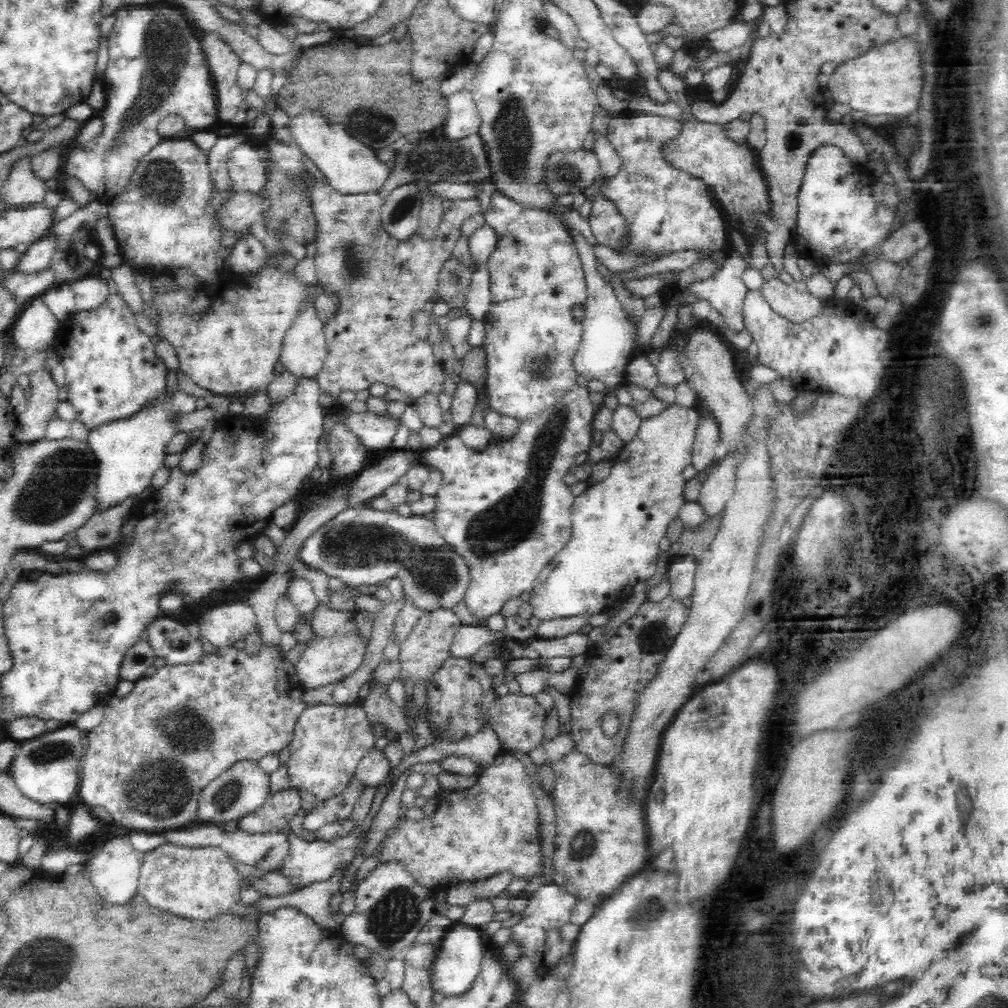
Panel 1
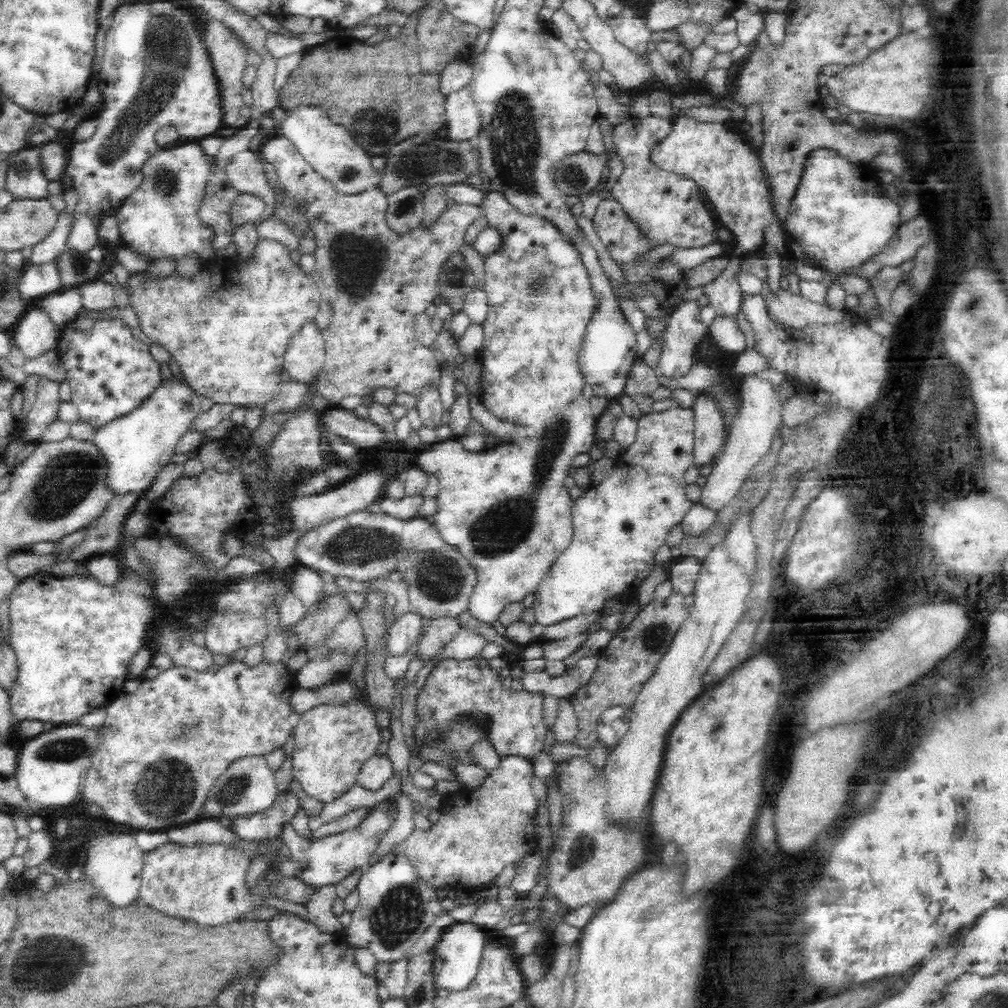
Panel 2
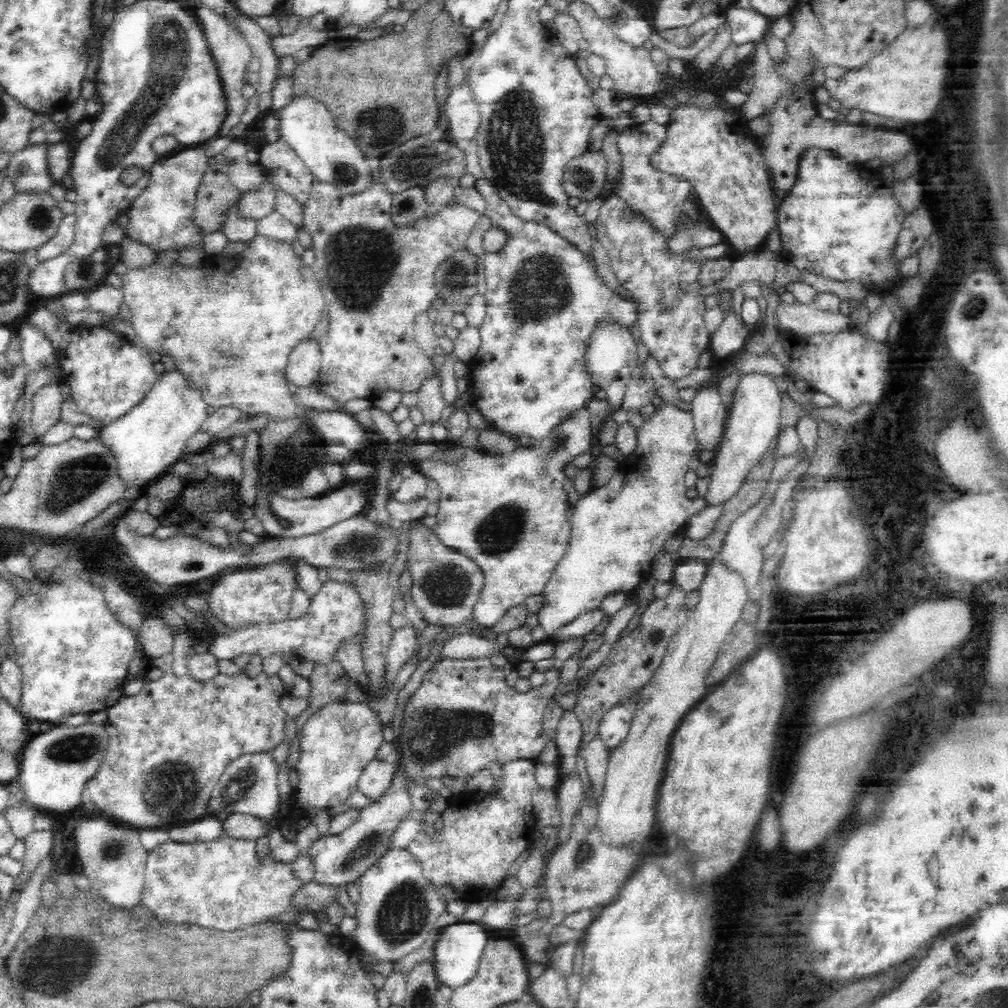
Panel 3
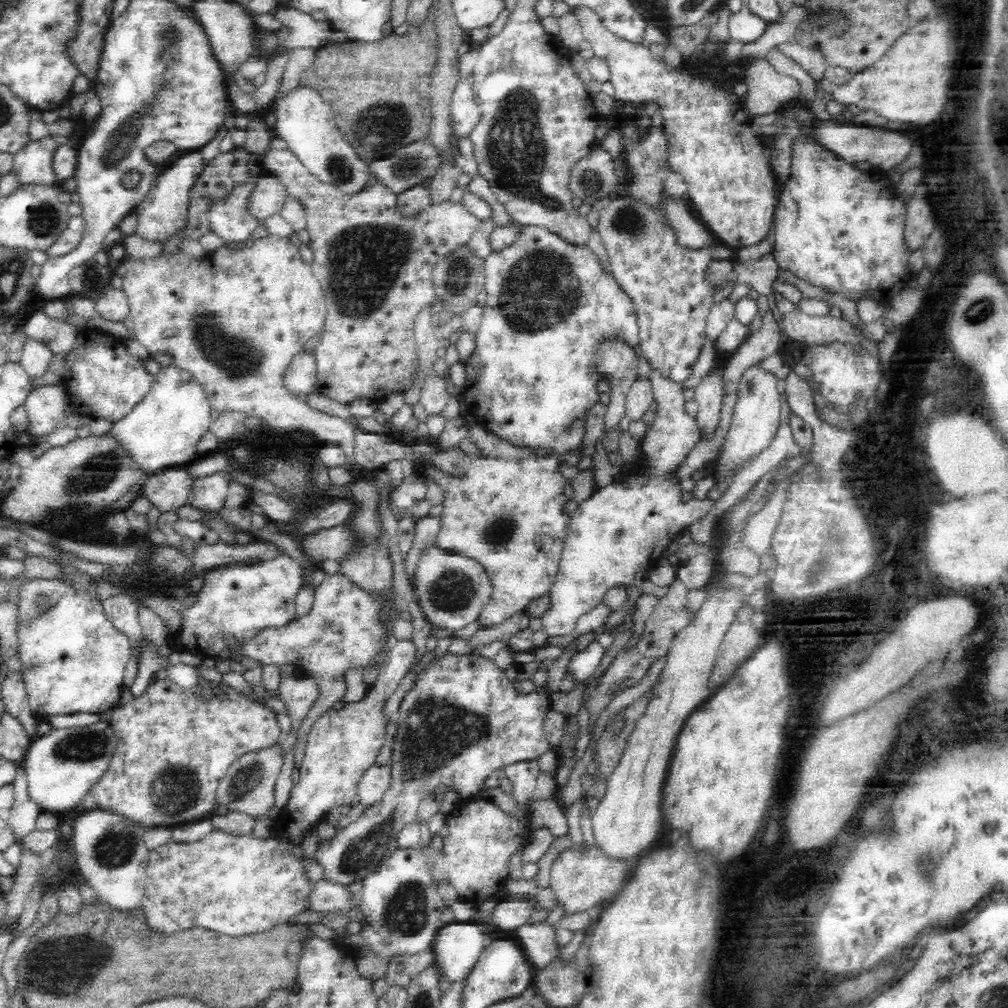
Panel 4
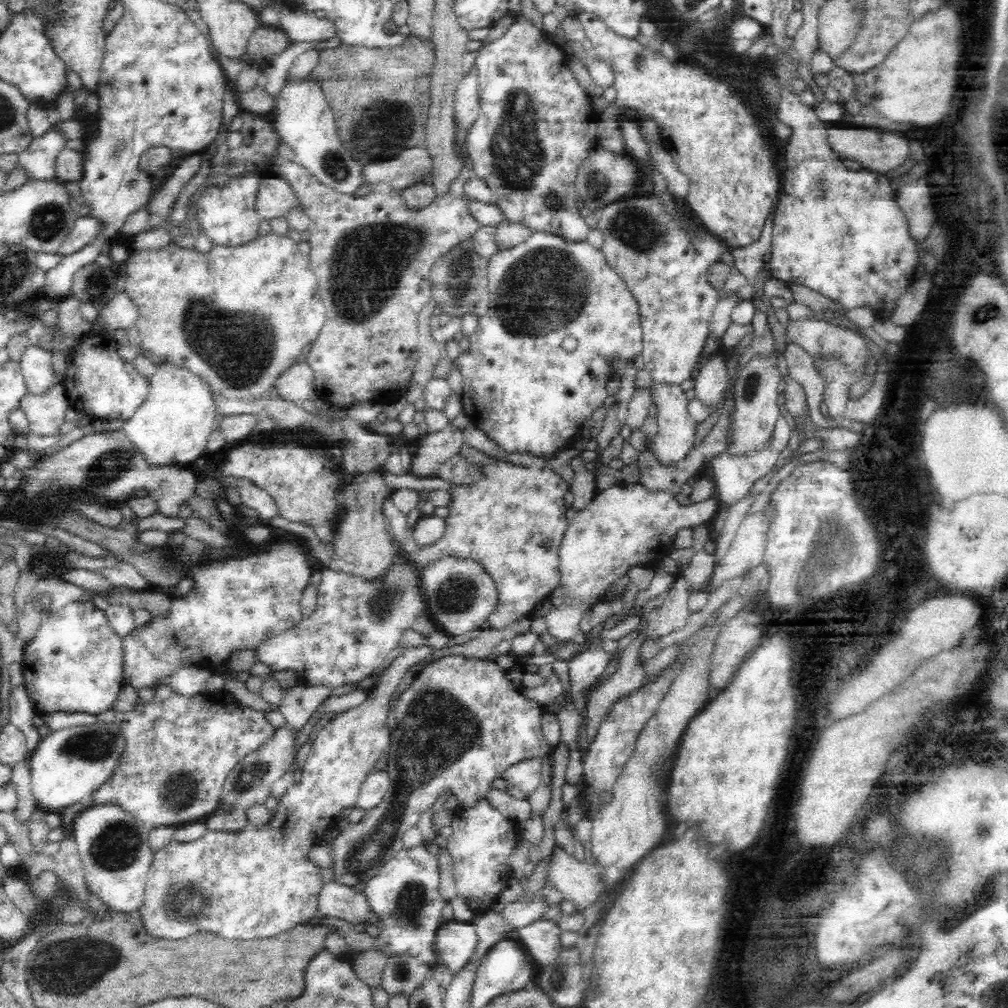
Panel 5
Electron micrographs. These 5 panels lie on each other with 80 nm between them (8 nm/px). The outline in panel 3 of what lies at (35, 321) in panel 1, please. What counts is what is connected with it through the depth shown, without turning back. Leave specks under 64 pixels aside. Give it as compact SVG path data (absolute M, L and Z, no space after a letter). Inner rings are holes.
M29 317L26 322L18 326L18 336L20 336L20 350L24 360L24 367L34 372L43 370L47 366L47 362L55 353L50 339L36 329L34 325L30 325Z

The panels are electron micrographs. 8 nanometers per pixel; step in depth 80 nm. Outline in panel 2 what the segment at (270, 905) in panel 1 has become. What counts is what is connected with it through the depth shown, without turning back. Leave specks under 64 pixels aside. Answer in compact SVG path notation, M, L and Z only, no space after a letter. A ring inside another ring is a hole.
M336 884L316 887L312 896L301 904L306 907L307 918L322 932L334 933L342 931L339 917L332 913L332 904L337 898Z

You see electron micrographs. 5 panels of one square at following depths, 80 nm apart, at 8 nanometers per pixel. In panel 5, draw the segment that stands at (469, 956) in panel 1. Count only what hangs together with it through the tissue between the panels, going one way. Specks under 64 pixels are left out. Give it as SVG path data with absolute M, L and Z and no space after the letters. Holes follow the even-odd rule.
M454 919L445 921L438 928L435 936L436 955L454 976L472 958L477 942L475 926L471 922L460 922Z

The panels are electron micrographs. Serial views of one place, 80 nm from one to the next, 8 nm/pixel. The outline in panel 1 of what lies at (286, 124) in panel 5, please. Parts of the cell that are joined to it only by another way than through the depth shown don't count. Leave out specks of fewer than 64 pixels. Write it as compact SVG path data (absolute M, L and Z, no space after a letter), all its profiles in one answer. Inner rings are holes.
M302 112L287 123L295 144L316 164L332 188L342 194L380 192L389 178L392 163L378 161L376 150L354 138L342 124L332 124L318 112Z

